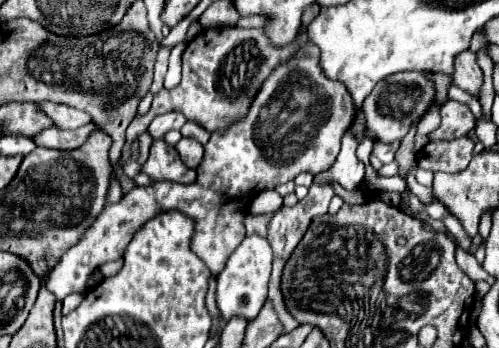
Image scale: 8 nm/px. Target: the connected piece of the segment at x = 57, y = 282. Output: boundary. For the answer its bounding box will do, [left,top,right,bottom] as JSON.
[48,43,354,301]

